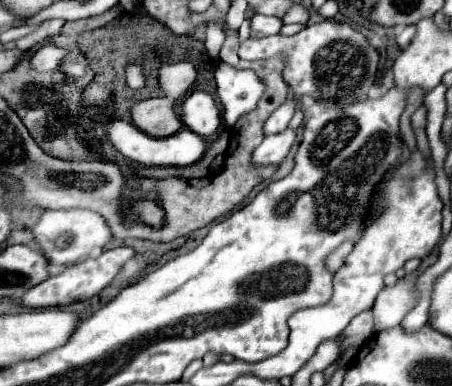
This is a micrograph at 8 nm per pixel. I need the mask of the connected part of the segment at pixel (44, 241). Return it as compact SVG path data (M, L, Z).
M67 209L67 211L43 211L35 227L31 229L35 237L35 245L43 251L48 259L49 277L63 273L67 267L81 263L85 259L97 259L107 249L117 249L109 243L113 236L105 219L89 209Z

